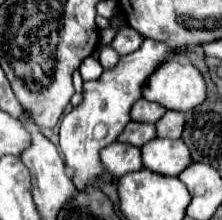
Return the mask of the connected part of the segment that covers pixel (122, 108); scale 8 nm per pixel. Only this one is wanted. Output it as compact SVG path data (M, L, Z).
M144 38L142 46L120 58L118 66L112 70L102 72L98 80L84 82L84 100L80 106L76 106L64 120L60 122L59 149L61 149L66 166L74 170L74 184L78 188L84 188L88 184L94 184L100 174L104 174L104 166L100 162L98 152L112 144L116 136L124 130L124 126L130 122L130 106L142 96L142 86L146 78L154 72L154 68L166 60L166 56L174 52L162 42L156 42L152 38Z

